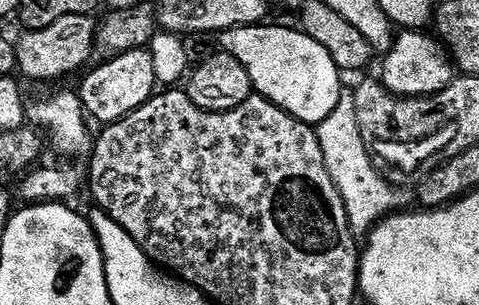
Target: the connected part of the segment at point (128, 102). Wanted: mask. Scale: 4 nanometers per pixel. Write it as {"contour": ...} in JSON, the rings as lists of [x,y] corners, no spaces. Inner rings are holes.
{"contour":[[[146,49],[130,50],[124,54],[118,54],[116,58],[100,61],[98,64],[100,66],[96,70],[88,69],[82,75],[83,83],[77,87],[77,93],[83,101],[84,111],[94,121],[96,118],[99,124],[120,122],[122,118],[144,106],[156,93],[157,83],[153,72],[153,60]]]}

